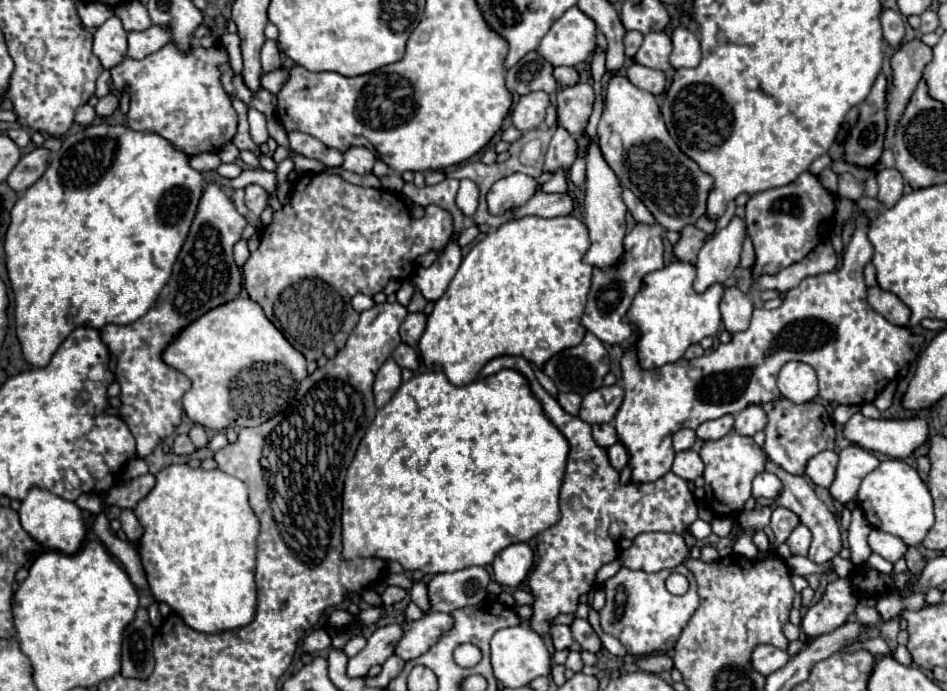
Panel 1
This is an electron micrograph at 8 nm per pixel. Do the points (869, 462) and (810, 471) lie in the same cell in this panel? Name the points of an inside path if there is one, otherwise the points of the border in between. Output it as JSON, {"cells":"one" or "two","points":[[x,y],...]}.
{"cells":"two","points":[[828,489],[829,486],[831,486],[831,484],[833,483],[833,480],[835,479],[836,467],[839,461],[838,454]]}

